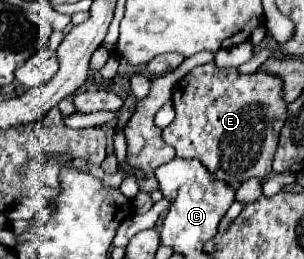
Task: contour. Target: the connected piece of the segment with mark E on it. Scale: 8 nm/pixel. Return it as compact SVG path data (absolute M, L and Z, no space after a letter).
M212 62L196 66L172 90L176 110L174 122L162 130L162 140L176 150L180 158L198 158L214 178L226 182L234 190L250 178L266 178L272 170L272 158L278 148L278 132L286 120L286 102L282 102L282 82L266 72L238 74L236 68L218 70Z

